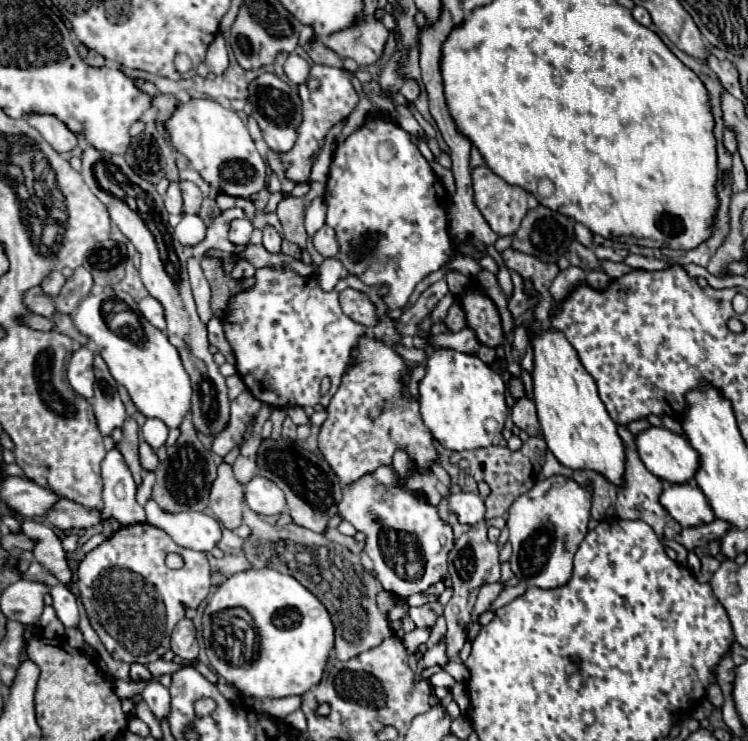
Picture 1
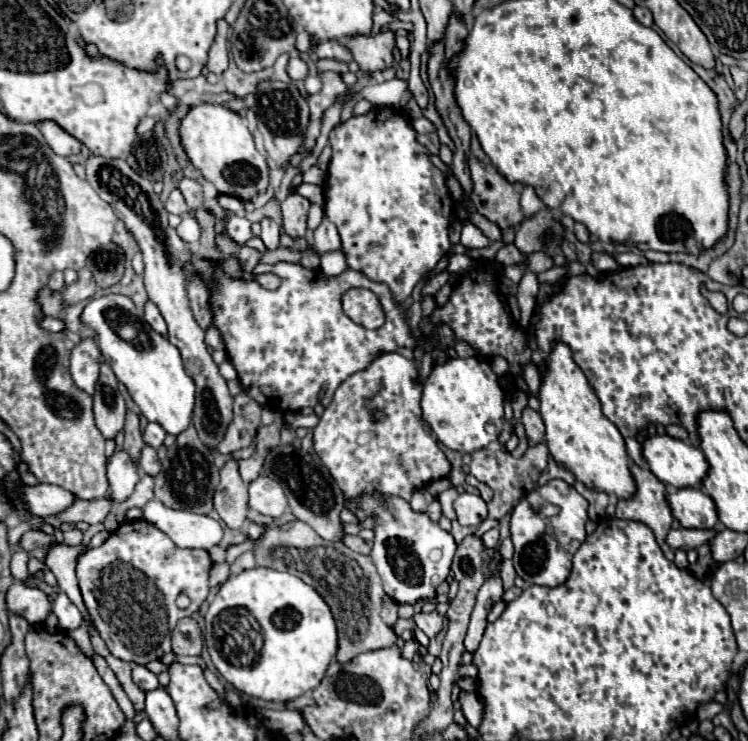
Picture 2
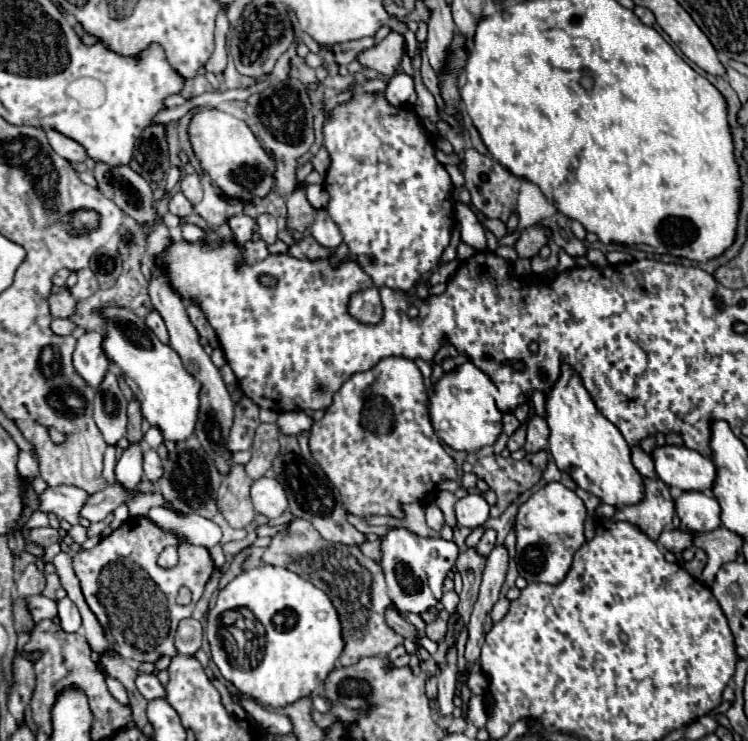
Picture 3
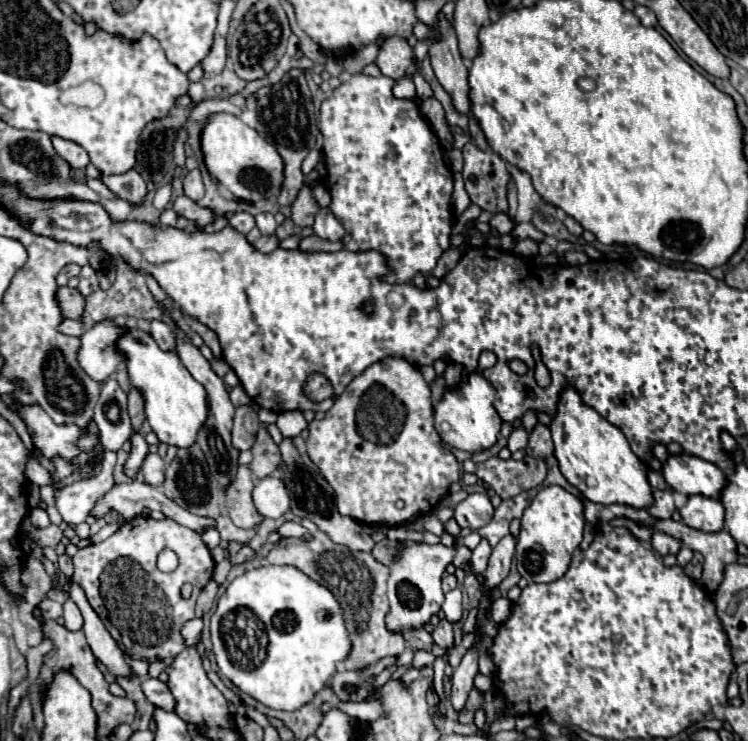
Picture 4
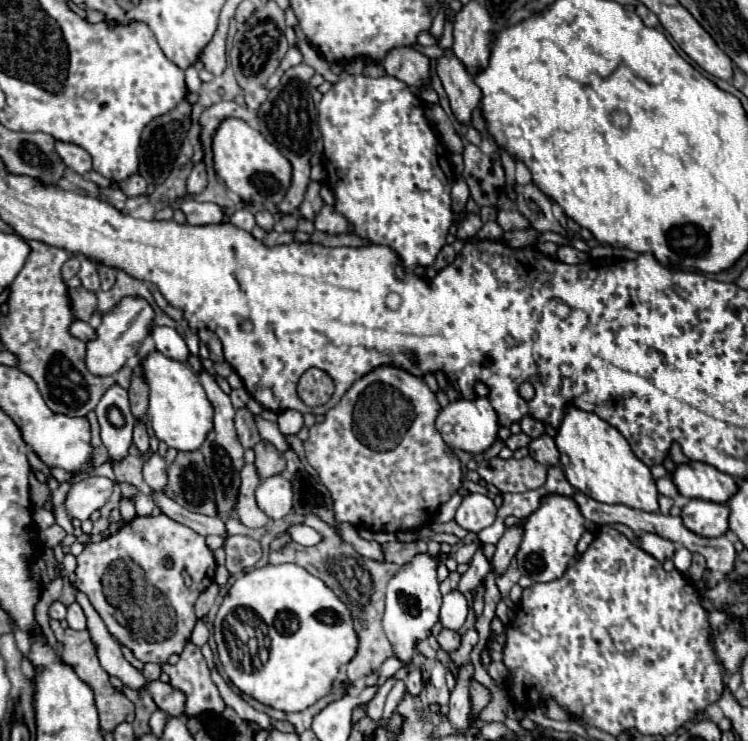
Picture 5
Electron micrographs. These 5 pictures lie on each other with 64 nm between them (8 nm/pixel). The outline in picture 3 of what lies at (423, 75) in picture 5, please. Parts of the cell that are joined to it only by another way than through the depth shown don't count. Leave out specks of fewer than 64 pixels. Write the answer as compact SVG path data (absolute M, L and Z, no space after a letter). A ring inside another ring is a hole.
M390 32L380 44L374 44L358 54L358 62L364 68L372 68L380 74L394 74L402 60L404 38L396 32Z

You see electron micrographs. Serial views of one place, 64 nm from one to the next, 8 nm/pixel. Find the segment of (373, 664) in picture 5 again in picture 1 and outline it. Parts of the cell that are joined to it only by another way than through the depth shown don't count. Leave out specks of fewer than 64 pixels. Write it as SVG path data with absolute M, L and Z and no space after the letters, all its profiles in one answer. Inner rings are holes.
M244 508L242 516L244 524L248 524L252 530L242 544L248 562L252 568L272 568L282 574L290 574L328 608L336 630L334 654L338 660L348 660L368 648L378 646L386 636L392 636L388 620L376 606L376 594L382 590L382 586L376 578L366 574L360 564L360 556L354 556L350 550L328 542L322 534L308 528L296 524L272 526L250 508Z

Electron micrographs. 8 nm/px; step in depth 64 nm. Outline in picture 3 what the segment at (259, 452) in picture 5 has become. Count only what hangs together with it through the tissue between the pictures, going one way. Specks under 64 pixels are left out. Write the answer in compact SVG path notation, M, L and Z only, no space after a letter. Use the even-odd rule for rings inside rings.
M260 424L258 426L256 442L252 446L252 460L244 466L246 468L246 476L250 480L262 478L266 474L266 470L270 468L274 456L280 450L278 436L280 436L278 424Z

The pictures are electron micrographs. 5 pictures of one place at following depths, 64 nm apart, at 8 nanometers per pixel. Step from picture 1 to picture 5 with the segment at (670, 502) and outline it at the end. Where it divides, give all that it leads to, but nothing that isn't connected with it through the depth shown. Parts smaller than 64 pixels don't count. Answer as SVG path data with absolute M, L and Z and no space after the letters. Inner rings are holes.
M692 498L682 508L682 520L684 526L698 536L722 536L728 530L728 506Z

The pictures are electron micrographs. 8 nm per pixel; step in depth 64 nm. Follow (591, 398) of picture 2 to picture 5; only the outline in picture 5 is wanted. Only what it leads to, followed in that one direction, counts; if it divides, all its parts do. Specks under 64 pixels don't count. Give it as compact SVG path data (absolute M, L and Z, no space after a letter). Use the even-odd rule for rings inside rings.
M568 406L564 410L564 420L554 436L556 448L560 452L560 464L568 482L582 494L604 504L626 504L630 508L658 512L658 490L650 468L634 456L630 444L612 428L606 420L600 420L594 412L578 410Z

